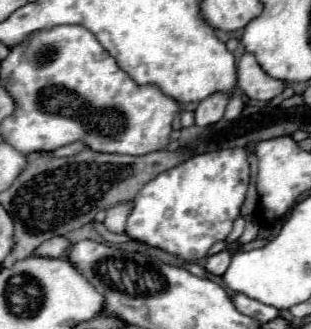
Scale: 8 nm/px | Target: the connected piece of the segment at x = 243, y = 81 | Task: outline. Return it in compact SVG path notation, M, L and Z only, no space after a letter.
M244 53L238 63L238 89L244 91L246 97L258 101L270 101L284 93L286 83L270 77L256 61L252 53Z

